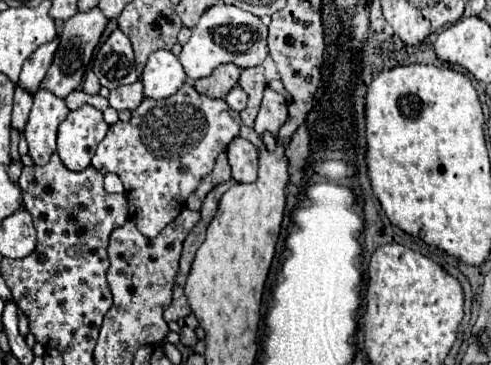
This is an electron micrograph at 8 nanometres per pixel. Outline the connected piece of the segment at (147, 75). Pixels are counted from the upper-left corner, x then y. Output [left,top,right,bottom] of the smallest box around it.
[141,49,187,99]

